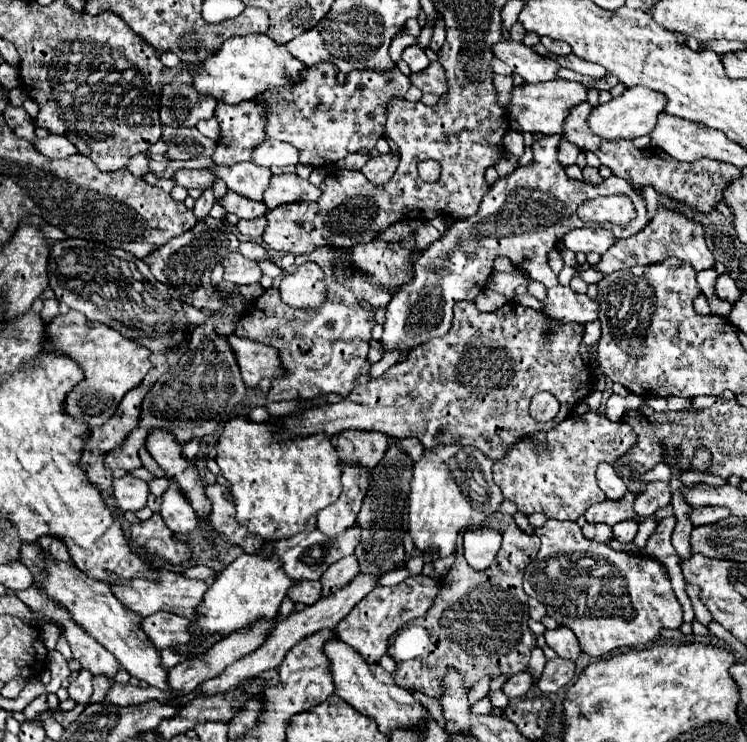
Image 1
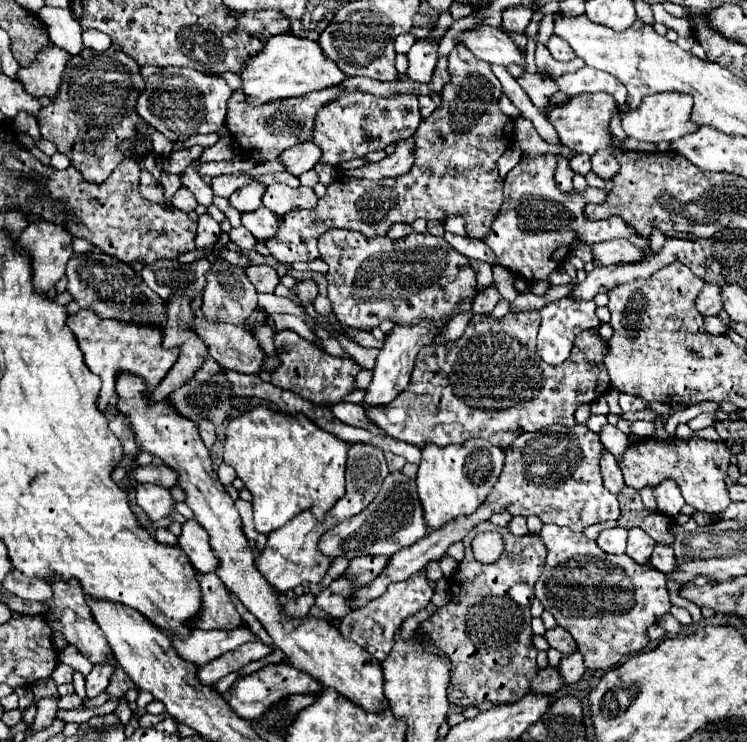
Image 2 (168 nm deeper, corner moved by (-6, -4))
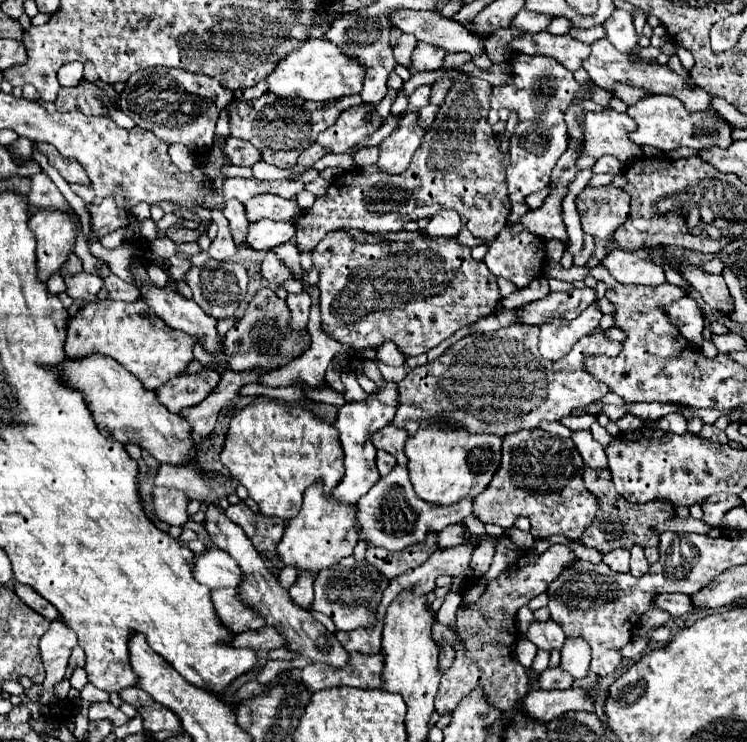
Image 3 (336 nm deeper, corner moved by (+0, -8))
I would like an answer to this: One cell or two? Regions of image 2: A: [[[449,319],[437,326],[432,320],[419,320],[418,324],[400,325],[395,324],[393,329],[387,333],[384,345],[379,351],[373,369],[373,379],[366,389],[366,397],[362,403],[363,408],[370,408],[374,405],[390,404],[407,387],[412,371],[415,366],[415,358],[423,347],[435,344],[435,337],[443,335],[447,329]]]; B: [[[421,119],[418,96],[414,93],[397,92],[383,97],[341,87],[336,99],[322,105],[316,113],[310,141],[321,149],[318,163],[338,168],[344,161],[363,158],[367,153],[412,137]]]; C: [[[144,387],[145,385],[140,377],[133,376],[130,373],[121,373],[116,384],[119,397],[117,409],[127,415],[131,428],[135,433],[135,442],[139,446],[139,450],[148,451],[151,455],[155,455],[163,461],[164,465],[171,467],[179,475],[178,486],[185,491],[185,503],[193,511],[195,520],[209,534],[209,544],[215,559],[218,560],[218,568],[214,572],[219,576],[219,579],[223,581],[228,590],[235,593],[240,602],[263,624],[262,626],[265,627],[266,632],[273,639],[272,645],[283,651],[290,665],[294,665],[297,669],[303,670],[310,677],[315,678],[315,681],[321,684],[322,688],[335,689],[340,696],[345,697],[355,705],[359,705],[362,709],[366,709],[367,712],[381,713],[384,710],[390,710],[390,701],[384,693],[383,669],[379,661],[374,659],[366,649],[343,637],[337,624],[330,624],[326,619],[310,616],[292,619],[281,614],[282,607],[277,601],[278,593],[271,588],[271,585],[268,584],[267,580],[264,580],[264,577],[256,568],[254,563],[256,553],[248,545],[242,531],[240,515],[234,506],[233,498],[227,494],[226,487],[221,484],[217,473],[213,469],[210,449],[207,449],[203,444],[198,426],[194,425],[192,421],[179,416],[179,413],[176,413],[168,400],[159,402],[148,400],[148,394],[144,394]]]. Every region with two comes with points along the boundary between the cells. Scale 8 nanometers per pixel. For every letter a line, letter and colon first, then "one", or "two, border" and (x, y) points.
A: one
B: one
C: one

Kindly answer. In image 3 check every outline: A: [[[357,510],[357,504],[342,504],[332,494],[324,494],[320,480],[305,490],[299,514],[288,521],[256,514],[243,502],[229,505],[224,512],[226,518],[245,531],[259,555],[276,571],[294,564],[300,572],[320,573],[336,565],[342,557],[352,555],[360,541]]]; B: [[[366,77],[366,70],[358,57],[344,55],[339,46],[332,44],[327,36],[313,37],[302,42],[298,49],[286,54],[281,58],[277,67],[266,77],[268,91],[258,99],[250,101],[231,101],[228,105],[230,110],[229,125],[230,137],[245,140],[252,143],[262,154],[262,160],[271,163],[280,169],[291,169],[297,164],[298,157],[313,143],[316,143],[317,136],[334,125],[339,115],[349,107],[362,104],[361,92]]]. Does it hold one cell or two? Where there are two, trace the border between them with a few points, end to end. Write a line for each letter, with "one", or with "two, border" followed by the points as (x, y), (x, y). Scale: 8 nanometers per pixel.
A: two, border (287, 521), (282, 536), (276, 544), (275, 553), (287, 566)
B: two, border (268, 91), (286, 97), (300, 96), (319, 103), (349, 94), (359, 94)

